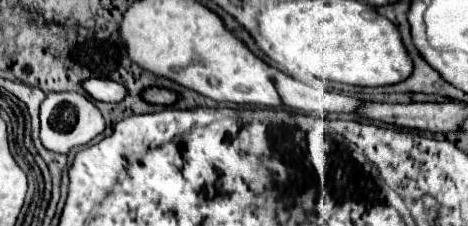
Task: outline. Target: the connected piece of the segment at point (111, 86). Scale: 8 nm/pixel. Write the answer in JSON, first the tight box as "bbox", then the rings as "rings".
{"bbox":[83,79,127,103],"rings":[[[87,79],[83,83],[83,87],[97,101],[115,103],[115,101],[123,101],[127,97],[127,89],[121,83],[115,83],[111,79]]]}

